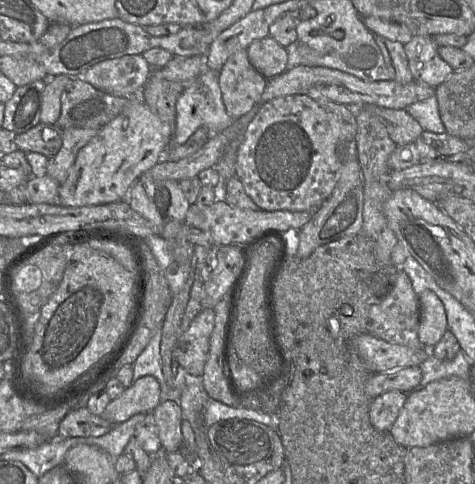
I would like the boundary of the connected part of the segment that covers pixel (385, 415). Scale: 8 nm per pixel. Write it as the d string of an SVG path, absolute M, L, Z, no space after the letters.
M392 390L374 398L370 408L370 420L374 428L381 432L390 432L397 420L408 393Z

